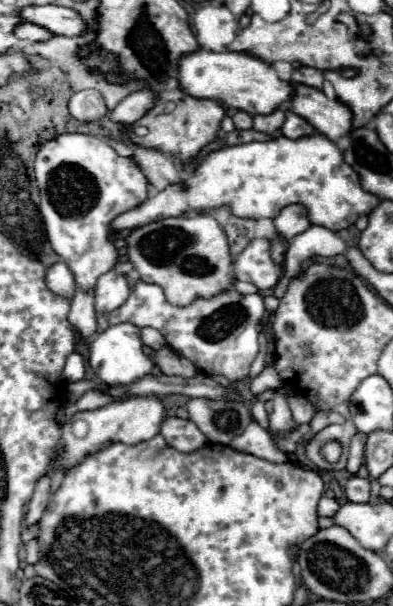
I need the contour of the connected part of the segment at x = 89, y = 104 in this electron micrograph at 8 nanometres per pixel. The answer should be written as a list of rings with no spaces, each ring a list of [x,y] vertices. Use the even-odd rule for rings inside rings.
[[[81,90],[71,96],[69,112],[81,122],[93,122],[107,114],[107,106],[97,90]]]

